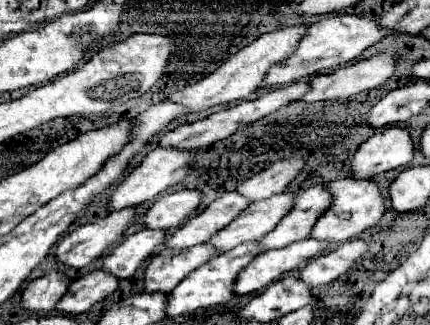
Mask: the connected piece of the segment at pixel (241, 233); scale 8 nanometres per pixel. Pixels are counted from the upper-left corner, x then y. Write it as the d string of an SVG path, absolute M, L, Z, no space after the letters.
M279 193L271 195L269 199L251 203L235 221L231 221L231 225L227 225L227 229L223 229L223 233L211 237L209 243L221 251L229 251L233 245L241 245L243 241L265 237L291 211L293 205L293 193Z

